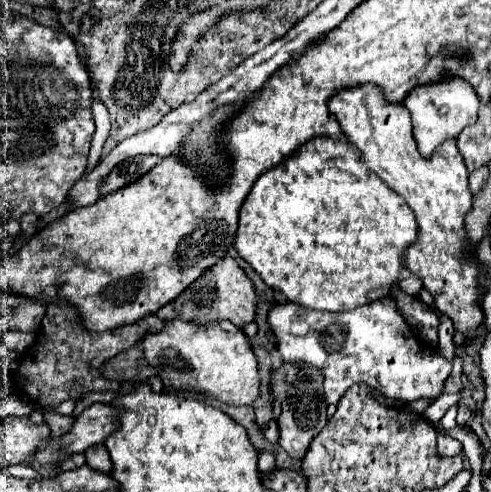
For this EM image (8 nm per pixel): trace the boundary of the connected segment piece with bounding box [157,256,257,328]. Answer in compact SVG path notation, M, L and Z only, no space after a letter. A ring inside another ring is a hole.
M227 256L215 266L211 266L199 280L195 280L179 298L175 298L175 302L163 306L163 310L159 310L157 316L165 322L179 318L195 324L231 320L235 326L243 328L245 324L255 322L255 310L257 310L257 294L251 278L239 268L239 264L231 256Z

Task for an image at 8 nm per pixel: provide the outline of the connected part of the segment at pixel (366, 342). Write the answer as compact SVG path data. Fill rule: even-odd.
M391 294L387 298L375 300L367 306L361 306L359 310L343 312L343 314L307 310L307 308L291 304L291 302L277 304L275 308L269 310L269 324L271 324L273 334L277 336L277 350L281 352L285 362L307 364L307 366L315 366L321 370L323 392L325 392L323 400L327 404L337 404L339 398L347 392L347 388L351 384L361 381L394 401L413 402L419 398L437 398L443 392L445 380L451 374L449 360L445 360L439 352L435 356L435 350L431 350L431 346L427 346L425 342L421 342L421 346L419 346L419 338L413 334L413 330L407 326L407 322L399 314L397 302Z

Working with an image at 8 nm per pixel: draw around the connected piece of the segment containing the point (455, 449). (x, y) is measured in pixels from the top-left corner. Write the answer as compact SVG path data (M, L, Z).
M443 434L443 436L437 438L437 450L439 450L439 454L443 454L443 456L457 456L457 454L463 452L463 444L461 444L459 440Z

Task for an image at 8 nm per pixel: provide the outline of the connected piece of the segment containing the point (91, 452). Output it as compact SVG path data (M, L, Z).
M97 444L93 448L87 448L85 450L85 458L87 458L87 466L101 472L101 474L113 474L111 470L111 458L109 458L109 452L103 444Z

